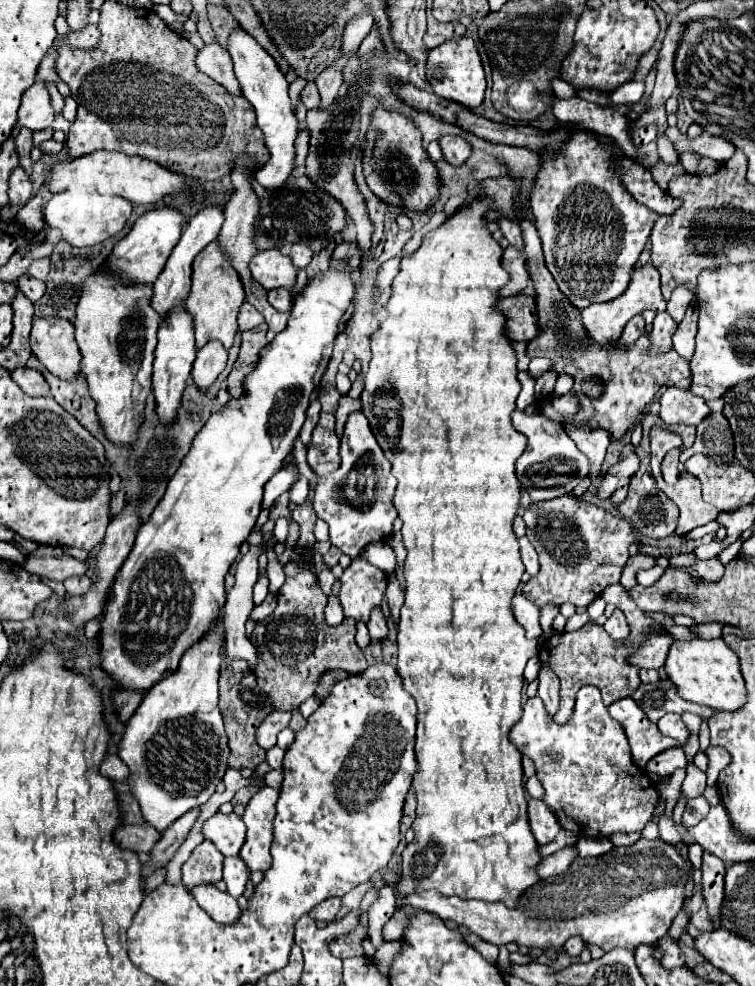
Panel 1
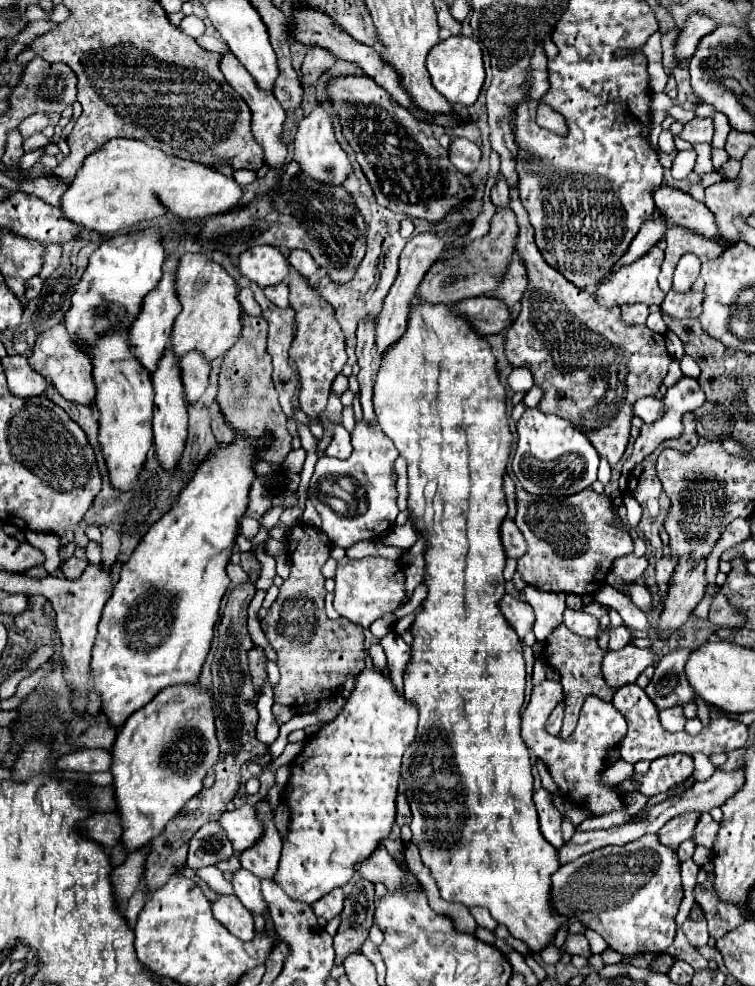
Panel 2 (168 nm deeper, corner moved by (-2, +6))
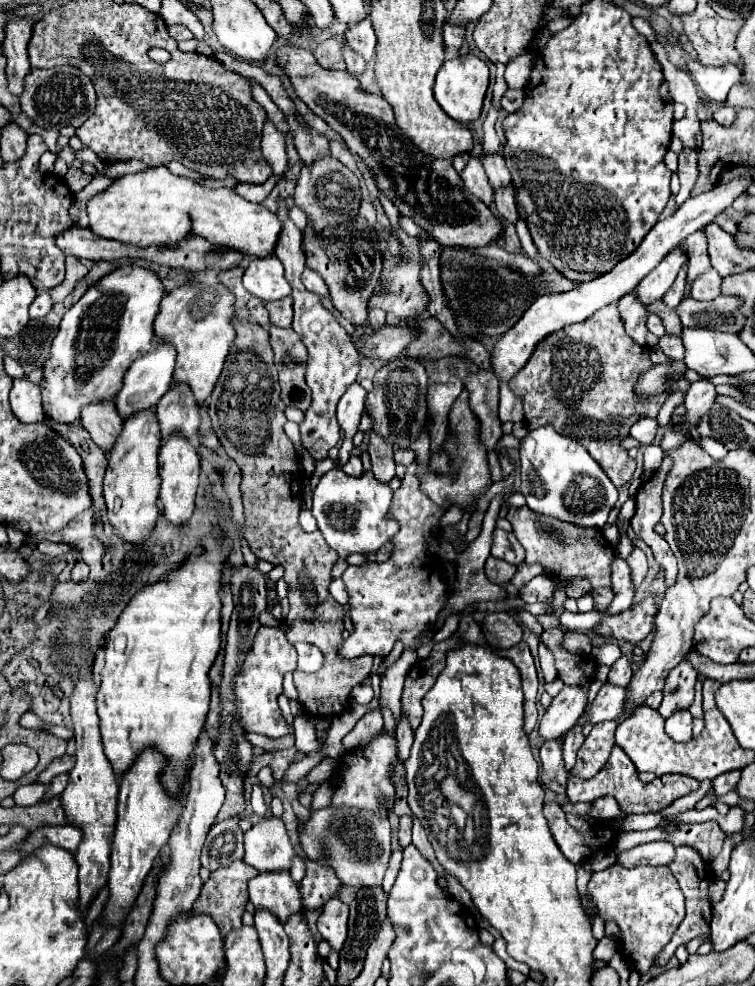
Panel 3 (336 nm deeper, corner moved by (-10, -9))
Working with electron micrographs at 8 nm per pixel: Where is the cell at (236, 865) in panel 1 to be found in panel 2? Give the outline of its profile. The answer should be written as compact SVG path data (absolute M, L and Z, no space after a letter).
M238 869L234 873L234 893L236 897L242 901L242 905L252 913L252 915L268 915L268 903L262 897L260 891L260 879L252 873L248 873L246 869Z

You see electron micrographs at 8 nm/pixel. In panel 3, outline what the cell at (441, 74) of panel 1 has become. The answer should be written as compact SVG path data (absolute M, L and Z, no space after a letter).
M464 54L464 56L456 56L454 60L446 60L442 64L442 68L436 74L434 98L450 118L468 124L478 120L482 112L486 88L488 88L488 64L474 54Z

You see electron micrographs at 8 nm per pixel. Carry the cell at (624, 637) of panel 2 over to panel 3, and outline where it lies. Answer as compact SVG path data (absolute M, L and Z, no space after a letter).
M626 656L618 658L612 668L610 668L610 674L608 674L608 682L612 684L618 684L618 686L626 686L632 678L632 668L630 668L630 660Z

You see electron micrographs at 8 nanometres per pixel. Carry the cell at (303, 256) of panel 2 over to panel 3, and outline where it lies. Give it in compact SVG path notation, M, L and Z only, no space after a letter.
M306 268L304 274L302 274L302 282L304 282L304 286L306 286L310 292L314 292L314 294L318 294L318 296L328 296L328 286L326 286L326 282L322 280L322 276L320 276L318 272Z

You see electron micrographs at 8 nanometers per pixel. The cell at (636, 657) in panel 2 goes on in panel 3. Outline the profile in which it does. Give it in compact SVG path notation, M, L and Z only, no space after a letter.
M604 682L604 686L600 688L590 710L580 716L580 724L584 726L586 720L596 724L596 722L620 718L624 714L624 708L626 708L626 690L628 688L618 688L614 684Z

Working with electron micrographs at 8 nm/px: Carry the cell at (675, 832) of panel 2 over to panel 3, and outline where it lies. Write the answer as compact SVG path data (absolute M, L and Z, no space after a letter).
M668 840L660 842L650 842L650 844L640 844L634 846L618 856L618 862L626 868L630 866L640 866L640 864L652 864L652 866L662 866L670 864L676 856L676 846Z

